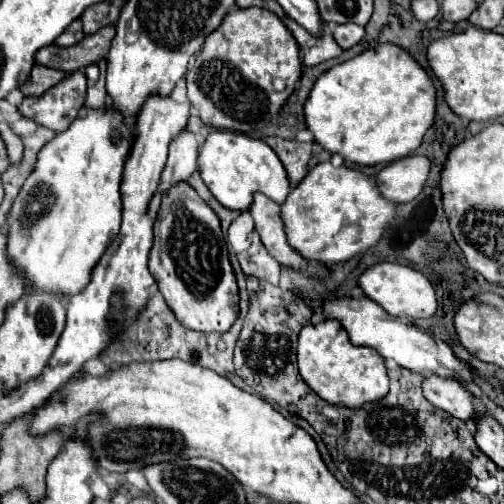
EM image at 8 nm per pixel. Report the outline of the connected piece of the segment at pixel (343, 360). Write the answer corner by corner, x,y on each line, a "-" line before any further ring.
338,320
306,324
298,338
298,370
304,382
326,402
340,406
364,406
388,394
384,358
368,346
354,346

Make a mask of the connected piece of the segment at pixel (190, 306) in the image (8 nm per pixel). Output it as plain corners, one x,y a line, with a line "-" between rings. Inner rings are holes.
180,182
164,194
156,220
148,270
166,304
188,330
228,332
238,318
240,296
218,216
188,182

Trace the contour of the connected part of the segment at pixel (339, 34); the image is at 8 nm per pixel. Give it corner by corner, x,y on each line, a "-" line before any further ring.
340,24
340,26
336,26
336,30
334,30
334,38
336,38
336,42
338,42
344,50
352,48
354,44
358,44
358,42
362,40
362,36
364,36
364,28
358,26
358,24

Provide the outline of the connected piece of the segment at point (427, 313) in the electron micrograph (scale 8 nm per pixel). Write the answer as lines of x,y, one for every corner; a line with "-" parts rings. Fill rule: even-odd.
394,262
376,264
358,278
358,284
370,300
378,302
392,316
406,316
410,320
420,320
420,318
432,318
436,314
438,298
434,284
422,272
410,266
402,266

